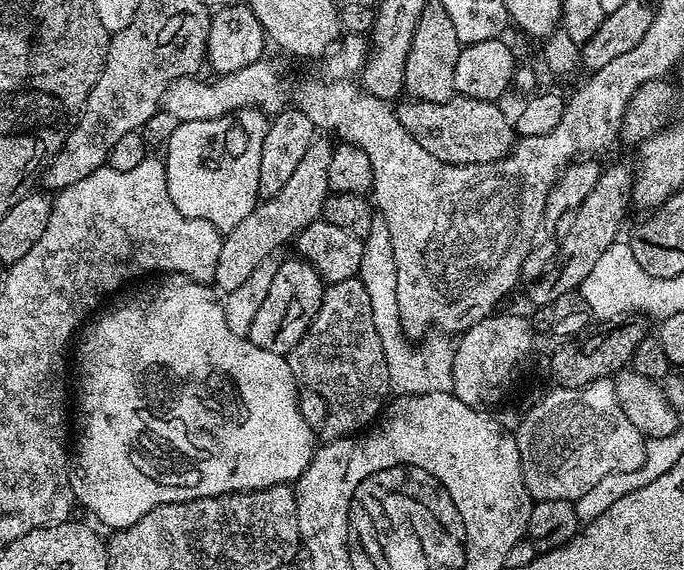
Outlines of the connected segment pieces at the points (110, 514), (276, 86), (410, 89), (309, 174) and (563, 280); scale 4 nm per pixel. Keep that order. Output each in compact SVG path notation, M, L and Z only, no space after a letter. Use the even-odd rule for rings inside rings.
M164 274L153 280L156 280L153 284L138 289L129 300L114 305L109 312L101 311L79 333L78 343L75 345L76 356L74 348L74 416L75 419L76 416L80 419L80 424L84 427L84 436L77 440L75 437L68 477L75 503L79 507L81 504L82 507L89 508L108 530L123 530L134 526L134 522L150 514L154 506L229 496L235 492L253 492L279 484L291 485L299 480L306 466L310 466L312 455L318 447L317 433L298 410L298 383L291 373L287 359L270 350L262 350L262 346L254 346L245 337L232 333L230 326L226 326L224 305L208 284L200 284L197 280L175 274Z
M265 58L242 70L220 76L213 84L203 84L196 76L175 80L164 95L163 111L174 114L174 118L178 118L181 124L231 116L245 106L259 106L268 114L282 112L286 107L284 84L280 81L279 70L271 64L270 60Z
M429 2L418 18L414 42L410 42L410 54L406 54L404 92L411 99L422 102L445 104L451 100L457 95L454 86L454 65L458 63L461 47L458 34L454 34L454 26L450 23L446 10L438 2Z
M313 139L306 154L302 154L294 175L287 180L286 186L282 186L282 190L278 190L263 202L257 203L256 208L250 210L250 214L246 214L242 222L238 222L238 226L226 233L222 251L218 254L218 270L214 270L214 278L211 281L221 293L238 290L238 286L242 286L242 282L250 278L258 262L262 262L267 256L276 256L287 240L288 243L295 241L299 232L323 217L324 203L330 195L328 183L333 147L331 139Z
M612 164L601 171L594 189L586 196L580 207L573 211L568 230L561 235L560 246L555 264L544 272L539 279L531 281L528 287L528 298L533 307L540 307L552 302L566 292L575 291L594 270L598 259L612 243L617 241L618 230L624 218L626 208L631 205L633 169L624 164Z

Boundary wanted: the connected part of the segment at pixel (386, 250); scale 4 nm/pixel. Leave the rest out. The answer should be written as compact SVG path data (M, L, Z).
M379 214L373 215L370 234L364 237L363 242L364 257L362 258L362 266L358 277L365 284L366 292L370 296L374 326L377 327L378 337L381 338L382 342L382 350L385 351L386 366L389 367L391 391L396 396L452 392L454 386L454 354L456 353L456 344L453 337L448 334L428 334L419 342L413 342L405 335L404 328L400 325L400 315L398 314L398 266L394 266L394 246L390 246L390 230L386 227L386 218L382 218Z

